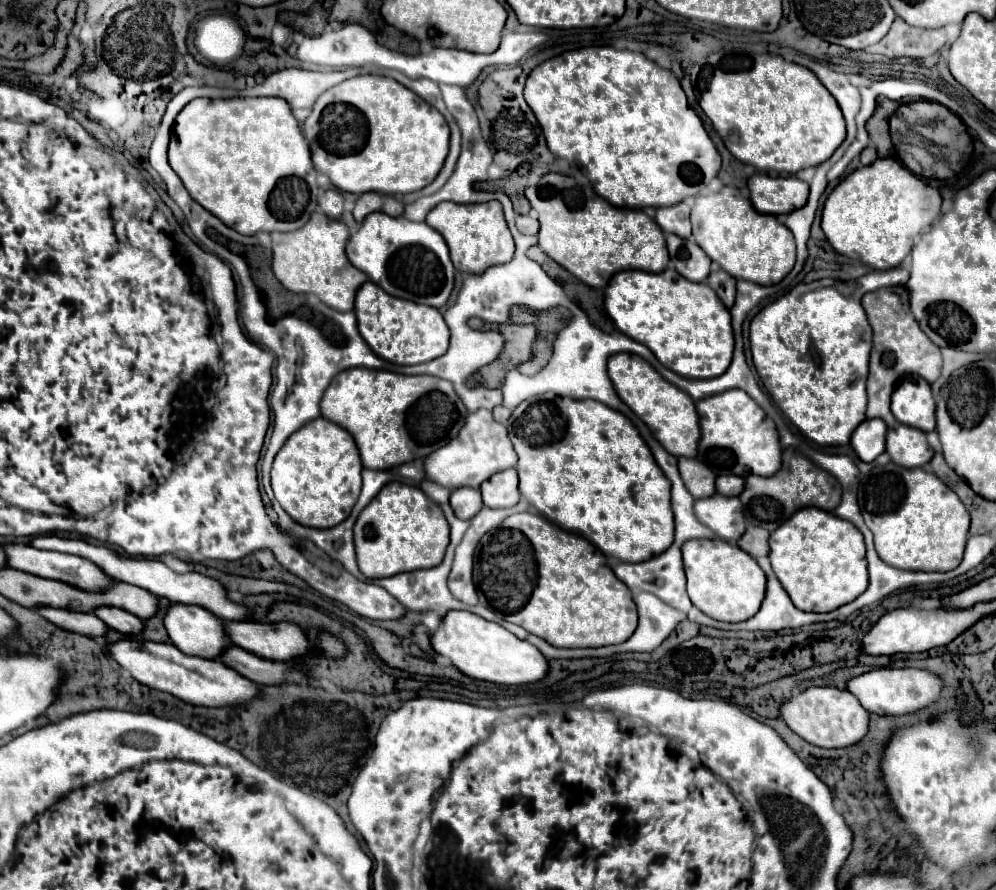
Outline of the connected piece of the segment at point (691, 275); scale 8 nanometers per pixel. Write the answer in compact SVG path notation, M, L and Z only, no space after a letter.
M668 235L668 253L674 269L688 281L704 281L710 273L710 257L696 245L694 239Z

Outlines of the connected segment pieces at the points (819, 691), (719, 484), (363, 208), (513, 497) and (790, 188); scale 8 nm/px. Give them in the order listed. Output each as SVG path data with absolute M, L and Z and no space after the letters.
M810 687L782 705L782 719L794 733L812 745L850 747L864 739L868 733L870 711L866 711L860 701L848 691L840 691L836 687Z
M720 475L716 479L716 491L726 497L738 497L744 489L744 479L736 475Z
M364 193L356 201L354 219L356 221L364 221L364 217L368 213L374 213L374 211L384 211L388 215L402 215L404 207L402 207L402 203L394 201L392 197L388 197L384 193Z
M508 469L508 471L500 471L492 475L488 481L484 481L480 491L482 491L482 500L486 507L498 509L498 507L516 505L520 499L516 469Z
M754 175L748 179L752 205L766 215L782 215L800 209L808 201L808 183L796 177Z

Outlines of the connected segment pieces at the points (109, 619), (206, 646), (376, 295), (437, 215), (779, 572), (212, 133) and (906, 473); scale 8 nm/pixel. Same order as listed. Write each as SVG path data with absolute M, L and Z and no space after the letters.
M104 607L96 613L96 617L100 617L102 621L108 623L108 627L112 627L124 635L140 635L146 627L144 619L140 619L128 611L116 609L116 607Z
M172 603L172 607L168 609L166 617L164 617L164 625L168 629L170 641L180 647L182 653L190 655L190 657L200 657L200 659L218 659L220 653L224 653L228 647L232 647L232 641L226 635L226 627L224 621L220 617L216 617L212 611L198 607L198 605L180 605L180 603Z
M366 281L360 287L354 313L358 319L360 335L370 345L370 349L384 361L396 365L418 365L444 355L448 349L450 331L438 309L392 297L372 281Z
M498 201L476 203L476 205L460 205L460 203L438 203L428 215L426 223L438 229L438 233L446 239L452 263L458 271L480 275L492 265L508 263L514 255L514 239L504 221L502 205Z
M808 507L796 511L770 535L772 569L800 611L834 611L854 601L868 587L866 547L862 533L836 515Z
M280 97L196 98L190 101L176 117L168 161L190 197L242 235L254 235L258 231L294 231L308 221L308 183L310 179L314 181L316 171L310 159L308 141L300 133L288 103L280 101Z
M896 463L876 465L860 481L858 503L874 533L878 557L898 569L952 571L962 563L970 517L964 503L934 473L906 469Z

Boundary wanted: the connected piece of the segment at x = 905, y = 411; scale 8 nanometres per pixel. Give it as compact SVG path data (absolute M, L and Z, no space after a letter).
M906 375L892 393L892 413L904 425L922 429L924 433L934 431L934 411L936 403L930 383L920 375Z

